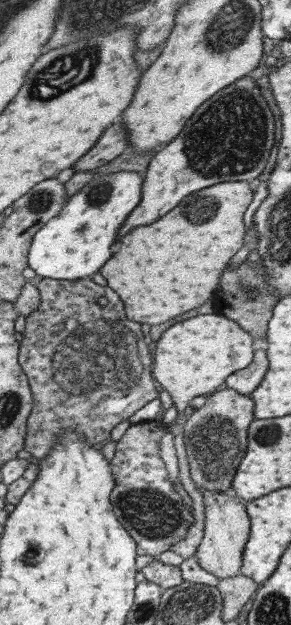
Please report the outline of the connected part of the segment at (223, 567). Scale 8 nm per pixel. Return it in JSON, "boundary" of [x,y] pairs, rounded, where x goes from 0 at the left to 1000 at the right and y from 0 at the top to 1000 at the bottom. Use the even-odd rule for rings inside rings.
{"boundary":[[[698,786],[704,794],[732,794],[739,805],[704,808],[701,856],[670,890],[691,909],[735,918],[749,926],[794,925],[832,915],[832,893],[842,870],[859,853],[859,832],[845,810],[821,805],[814,792],[797,787]]]}

